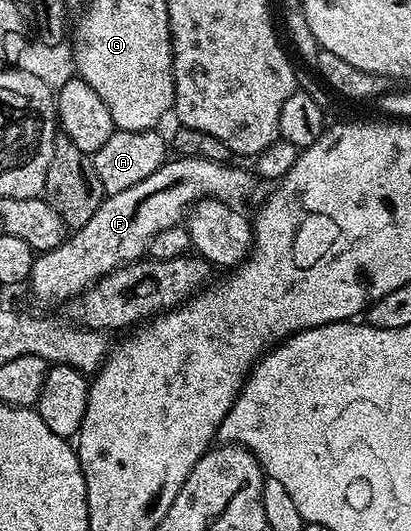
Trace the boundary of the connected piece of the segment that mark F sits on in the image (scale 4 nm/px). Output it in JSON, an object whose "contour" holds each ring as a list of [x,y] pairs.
{"contour":[[[174,157],[156,169],[152,177],[144,177],[144,181],[132,185],[132,189],[106,195],[88,225],[77,228],[56,249],[41,252],[35,258],[28,280],[31,293],[42,303],[69,301],[125,263],[143,258],[151,250],[154,238],[161,231],[178,227],[190,208],[202,199],[218,199],[231,205],[248,202],[257,193],[259,180],[253,170],[234,166]]]}

